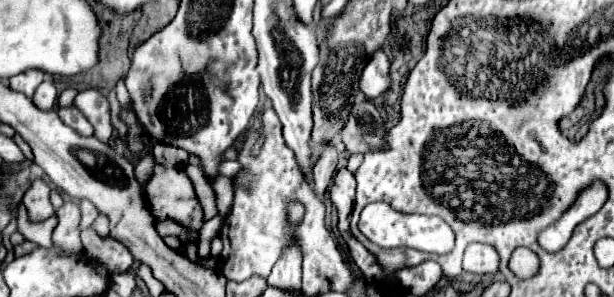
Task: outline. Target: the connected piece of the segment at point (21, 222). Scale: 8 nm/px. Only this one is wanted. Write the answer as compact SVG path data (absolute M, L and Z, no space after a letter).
M20 206L20 212L18 212L18 230L22 232L22 236L24 236L26 240L30 240L30 242L34 242L34 244L38 244L38 246L42 246L42 248L52 248L50 236L52 236L52 230L54 230L54 228L56 228L56 216L50 216L50 218L44 220L44 222L32 224L32 222L28 222L28 218L26 218L24 206Z

